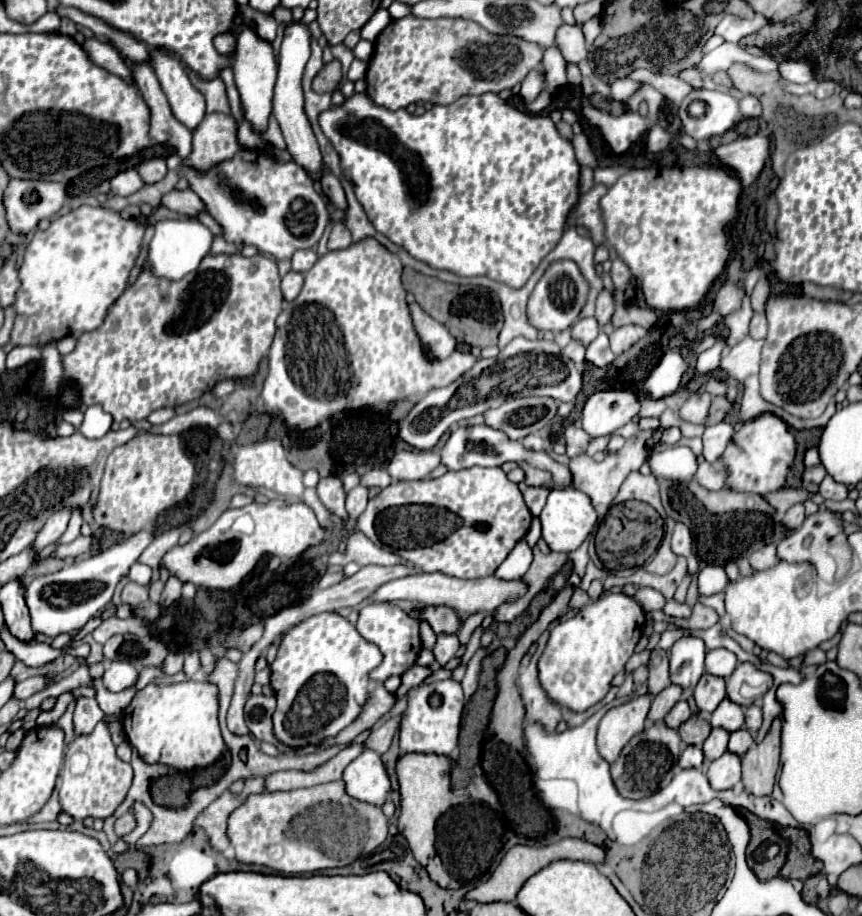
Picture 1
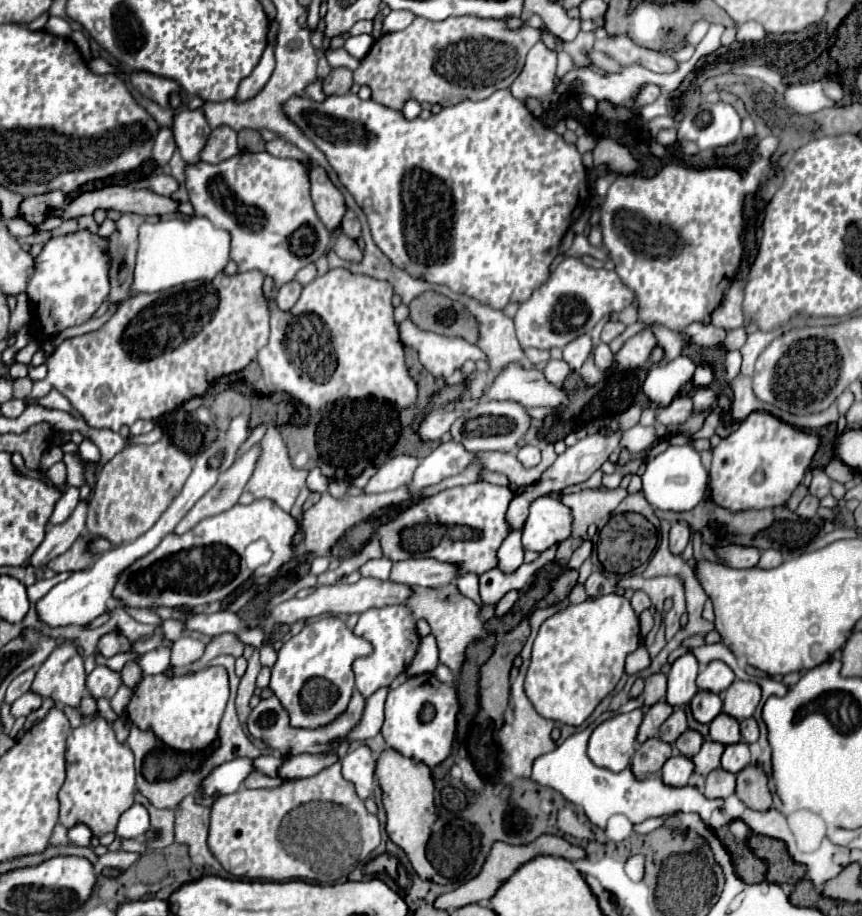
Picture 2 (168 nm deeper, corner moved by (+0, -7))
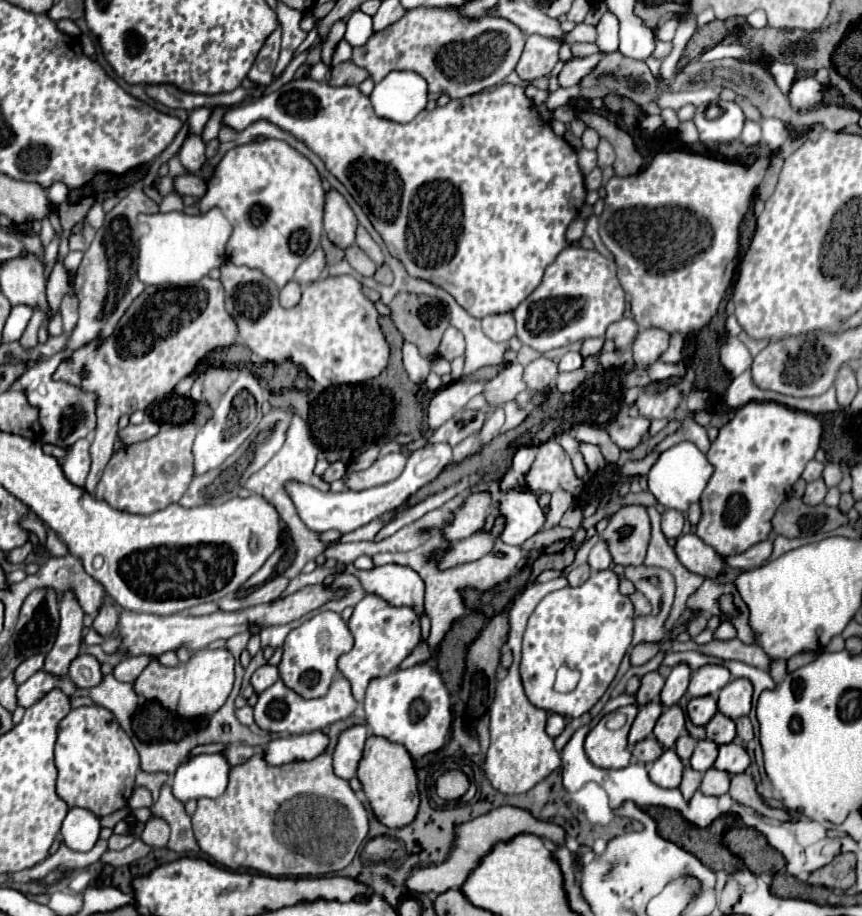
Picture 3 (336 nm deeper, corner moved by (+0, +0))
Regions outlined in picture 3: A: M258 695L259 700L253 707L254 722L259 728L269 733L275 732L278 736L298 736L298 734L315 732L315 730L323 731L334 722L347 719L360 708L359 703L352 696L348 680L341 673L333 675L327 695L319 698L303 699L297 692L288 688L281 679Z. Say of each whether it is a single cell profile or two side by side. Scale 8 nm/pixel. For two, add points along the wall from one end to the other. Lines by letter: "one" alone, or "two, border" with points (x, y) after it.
A: one

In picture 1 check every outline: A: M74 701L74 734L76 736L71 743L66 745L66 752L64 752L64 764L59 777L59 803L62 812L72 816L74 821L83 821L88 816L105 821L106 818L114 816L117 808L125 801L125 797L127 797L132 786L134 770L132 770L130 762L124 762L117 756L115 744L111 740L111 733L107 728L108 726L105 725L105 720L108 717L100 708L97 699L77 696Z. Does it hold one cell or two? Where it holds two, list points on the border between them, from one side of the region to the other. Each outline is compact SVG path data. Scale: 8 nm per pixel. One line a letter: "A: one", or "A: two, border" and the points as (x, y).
A: two, border (104, 720), (99, 721), (89, 732), (81, 732), (76, 736)

